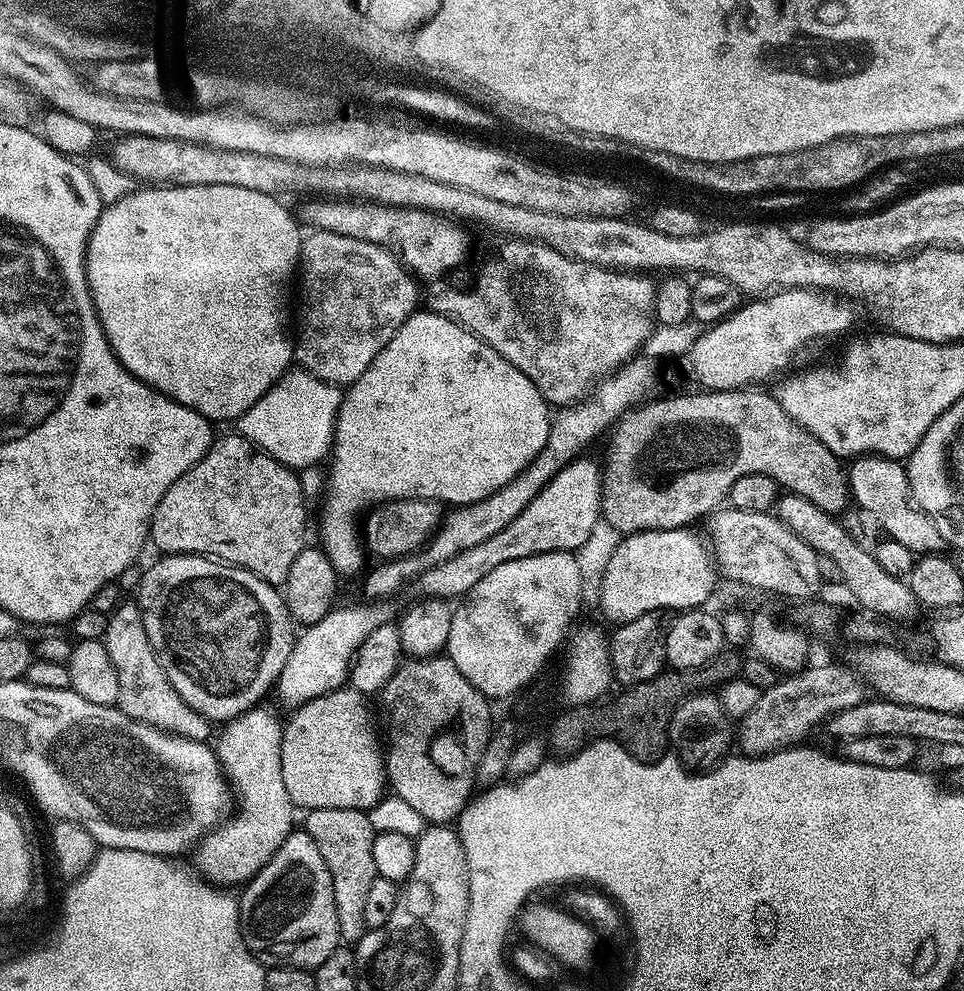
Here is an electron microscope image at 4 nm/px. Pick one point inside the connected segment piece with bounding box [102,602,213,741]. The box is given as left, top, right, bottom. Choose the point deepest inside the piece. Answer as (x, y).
(144, 693)

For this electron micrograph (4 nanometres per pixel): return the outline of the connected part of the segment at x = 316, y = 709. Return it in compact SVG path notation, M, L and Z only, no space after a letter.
M345 686L332 692L327 692L325 695L319 695L318 698L311 699L310 702L297 705L293 709L294 714L292 718L289 721L285 721L282 736L282 782L285 783L286 792L290 795L293 807L297 809L304 808L303 810L308 812L314 809L358 809L360 811L368 811L369 808L373 808L383 799L386 790L384 752L382 744L380 748L376 732L370 724L370 714L364 700L363 693L350 686Z

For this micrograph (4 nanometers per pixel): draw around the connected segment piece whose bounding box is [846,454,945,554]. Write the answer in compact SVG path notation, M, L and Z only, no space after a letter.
M865 454L857 456L851 461L852 465L847 465L848 486L851 499L864 512L869 512L874 519L880 523L883 535L889 540L902 542L902 546L909 548L911 552L917 554L936 554L945 547L942 534L938 526L934 526L934 518L930 518L922 509L914 503L912 494L912 483L908 480L907 467L899 460L890 460L887 456L877 456L875 454Z

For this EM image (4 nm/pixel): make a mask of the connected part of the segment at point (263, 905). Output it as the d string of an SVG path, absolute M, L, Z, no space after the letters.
M294 830L286 838L286 842L282 842L282 846L278 846L278 850L270 858L270 862L257 876L252 877L243 885L244 893L239 893L240 902L240 932L244 936L246 946L256 955L256 959L265 966L277 968L278 966L294 966L295 968L306 968L315 970L318 966L322 966L322 962L326 962L326 958L330 958L330 954L334 954L334 950L341 947L342 941L340 931L338 930L338 910L334 910L334 882L330 870L326 870L326 862L322 858L322 853L318 850L318 846L314 842L314 838L310 838L310 834L303 830Z

